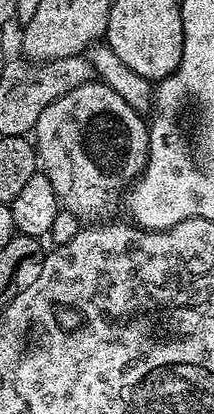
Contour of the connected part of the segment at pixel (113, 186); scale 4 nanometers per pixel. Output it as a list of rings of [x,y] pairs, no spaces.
[[[92,82],[77,86],[75,90],[69,90],[69,94],[65,94],[61,98],[57,98],[57,102],[53,102],[49,106],[45,106],[45,110],[37,118],[35,130],[33,133],[33,143],[36,153],[39,157],[41,171],[49,178],[49,182],[53,182],[53,190],[59,195],[60,201],[70,211],[78,212],[80,217],[87,218],[94,212],[99,212],[103,208],[103,200],[110,198],[114,192],[122,193],[132,182],[138,180],[140,172],[147,167],[147,158],[149,155],[149,145],[147,142],[148,125],[145,123],[144,117],[140,113],[133,110],[133,106],[129,106],[129,102],[125,102],[125,98],[121,98],[121,94],[117,94],[109,87],[108,84],[102,82]]]

